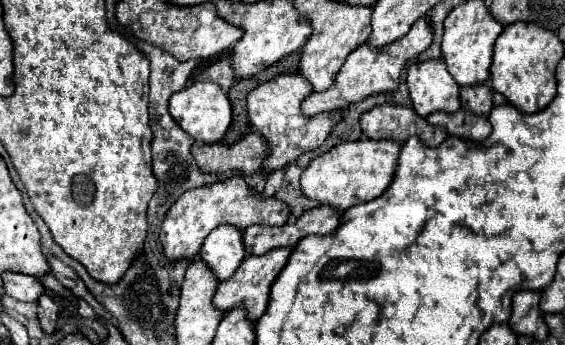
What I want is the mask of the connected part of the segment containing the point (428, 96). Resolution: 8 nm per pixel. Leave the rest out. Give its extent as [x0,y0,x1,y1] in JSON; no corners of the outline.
[407,60,459,118]

